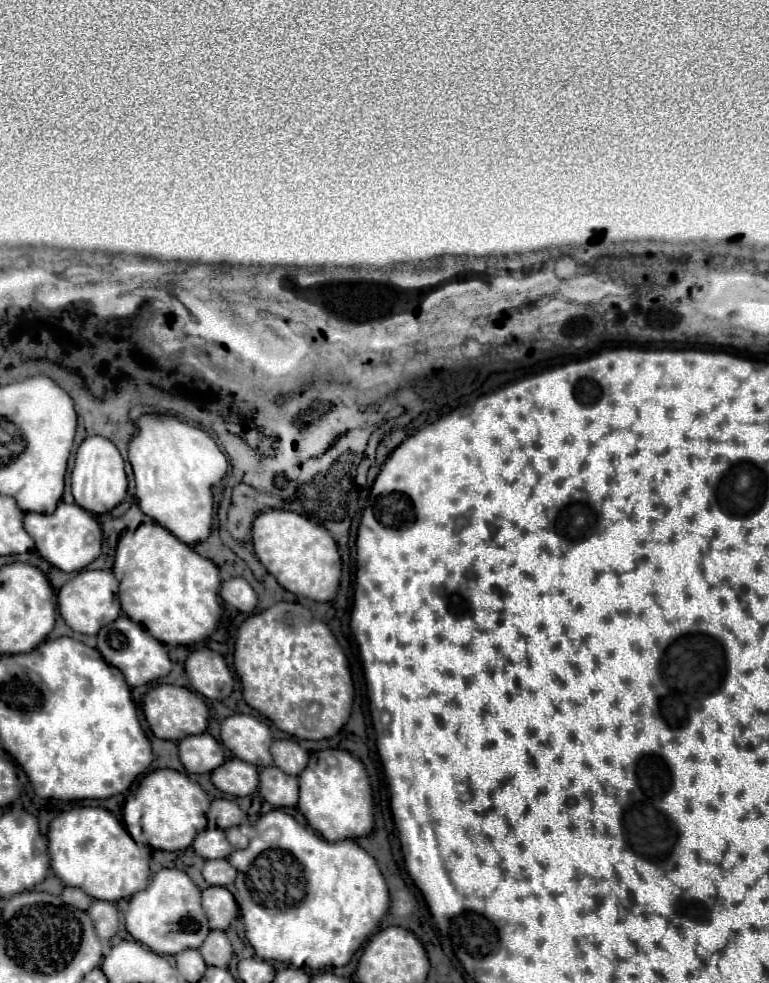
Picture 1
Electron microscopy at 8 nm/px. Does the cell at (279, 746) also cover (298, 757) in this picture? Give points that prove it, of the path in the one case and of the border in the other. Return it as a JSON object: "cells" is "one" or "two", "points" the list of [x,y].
{"cells":"one","points":[[298,755]]}

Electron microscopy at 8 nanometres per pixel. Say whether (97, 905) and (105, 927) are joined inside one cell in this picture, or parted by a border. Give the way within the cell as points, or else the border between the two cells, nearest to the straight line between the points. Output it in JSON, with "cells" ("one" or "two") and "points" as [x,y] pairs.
{"cells":"one","points":[[108,914]]}

